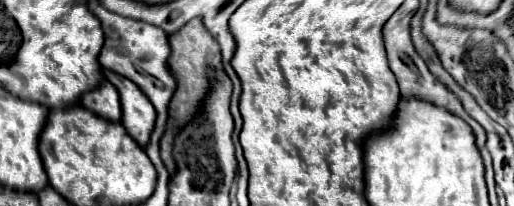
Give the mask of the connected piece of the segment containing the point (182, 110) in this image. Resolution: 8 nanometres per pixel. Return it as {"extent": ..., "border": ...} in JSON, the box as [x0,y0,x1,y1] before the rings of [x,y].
{"extent":[161,18,223,172],"border":[[[201,18],[189,20],[173,36],[169,36],[169,44],[171,44],[171,56],[169,56],[167,64],[169,64],[169,72],[173,74],[173,78],[177,82],[177,88],[175,88],[173,98],[169,102],[167,128],[165,128],[165,134],[161,136],[161,158],[163,158],[165,168],[169,172],[173,172],[175,170],[175,162],[173,162],[173,154],[171,154],[173,152],[173,138],[185,126],[185,122],[189,122],[193,112],[197,112],[201,100],[209,92],[209,76],[207,76],[209,66],[213,66],[213,68],[223,68],[223,66],[221,66],[221,48],[217,44],[217,40],[213,40],[209,30],[203,26]]]}

